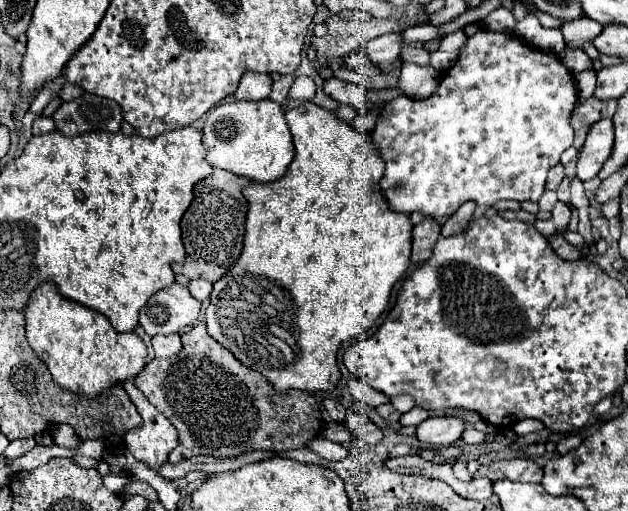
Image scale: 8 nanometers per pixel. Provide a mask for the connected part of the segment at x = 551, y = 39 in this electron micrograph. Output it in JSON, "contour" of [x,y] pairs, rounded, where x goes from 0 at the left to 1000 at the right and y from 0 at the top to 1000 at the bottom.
{"contour":[[[838,33],[834,41],[825,41],[818,53],[818,65],[828,68],[831,80],[838,80],[841,88],[850,88],[863,100],[892,104],[901,96],[901,84],[898,84],[892,57],[863,53],[857,33]]]}

